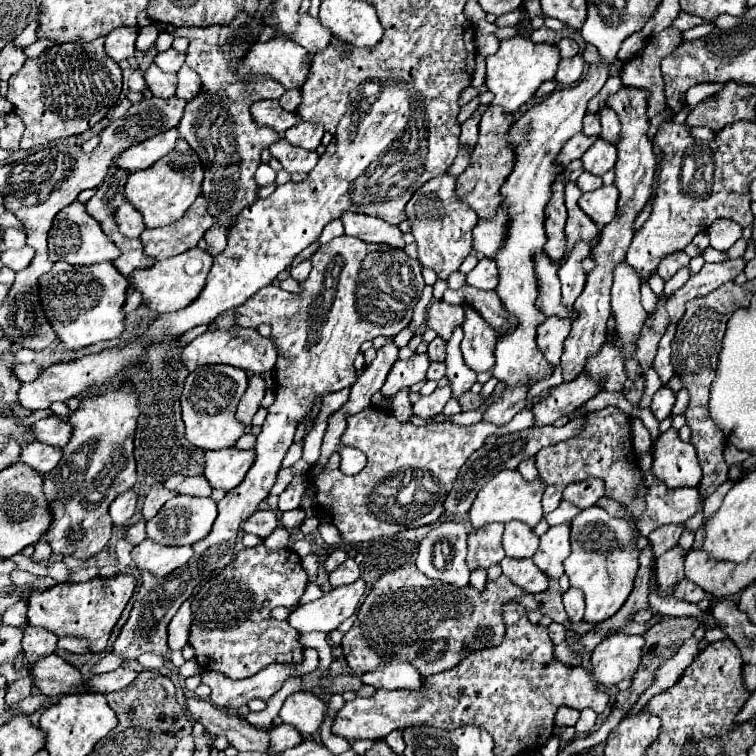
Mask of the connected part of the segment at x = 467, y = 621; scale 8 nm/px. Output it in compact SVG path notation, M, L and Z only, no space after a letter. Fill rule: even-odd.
M406 562L402 568L386 572L376 580L358 610L354 626L342 638L342 654L356 676L374 670L378 662L388 662L390 658L412 662L422 676L450 670L466 658L466 654L494 648L502 642L506 628L500 610L504 602L512 600L520 602L527 611L540 610L554 622L568 624L562 596L556 590L544 590L532 596L504 574L488 580L484 590L476 590L470 584L458 588L442 580L430 580L414 562Z

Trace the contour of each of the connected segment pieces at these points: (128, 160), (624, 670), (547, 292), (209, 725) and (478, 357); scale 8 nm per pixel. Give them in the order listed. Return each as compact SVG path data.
M166 130L154 138L148 138L136 146L130 146L130 148L118 152L112 160L112 166L126 170L126 172L144 170L144 168L152 166L156 160L160 160L162 156L166 156L174 148L178 138L180 138L178 130Z
M610 634L592 652L592 676L598 684L610 688L624 678L632 678L642 660L642 636Z
M538 252L534 256L534 272L536 272L536 280L538 280L538 298L536 298L538 310L546 318L558 316L558 318L576 320L578 312L574 308L568 308L562 304L558 270L556 270L556 266L550 264L550 258L544 252Z
M188 698L186 706L192 718L200 720L212 736L226 736L230 746L234 746L238 752L268 752L270 736L266 730L254 728L236 714L224 714L206 700Z
M464 306L466 310L466 322L462 326L464 340L462 340L462 354L464 362L470 370L484 372L494 366L494 346L496 346L496 334L486 326L486 322L480 318L478 312L474 312L470 306Z

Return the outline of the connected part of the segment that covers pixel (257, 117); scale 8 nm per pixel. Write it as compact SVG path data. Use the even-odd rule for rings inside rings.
M260 100L260 102L254 102L250 106L250 114L254 118L254 122L258 126L268 126L272 128L274 132L278 132L280 136L298 122L298 118L294 114L286 114L280 106L278 106L278 100Z

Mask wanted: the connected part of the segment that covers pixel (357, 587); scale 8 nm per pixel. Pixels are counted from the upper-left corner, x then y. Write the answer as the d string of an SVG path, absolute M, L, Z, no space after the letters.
M358 578L356 582L340 586L314 602L298 606L298 610L294 610L288 616L288 624L300 634L314 630L330 634L346 618L354 614L362 594L364 594L364 580Z

